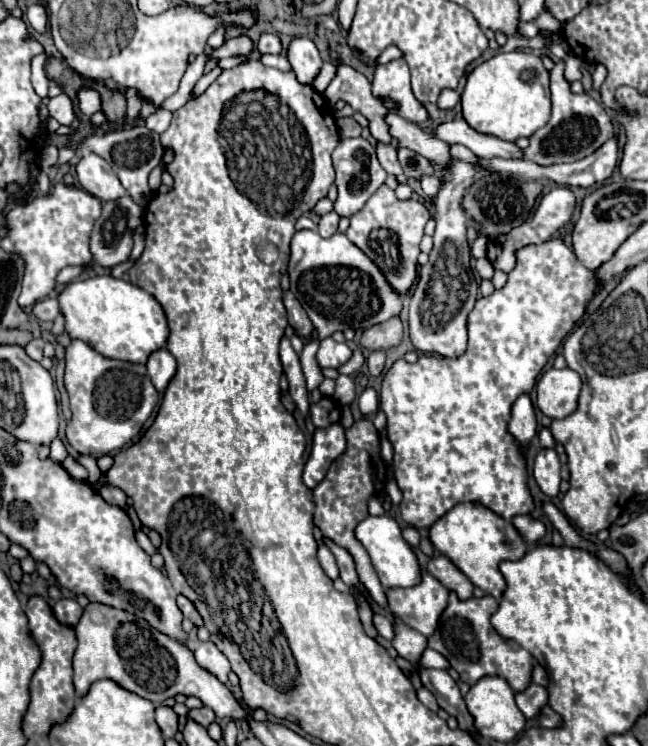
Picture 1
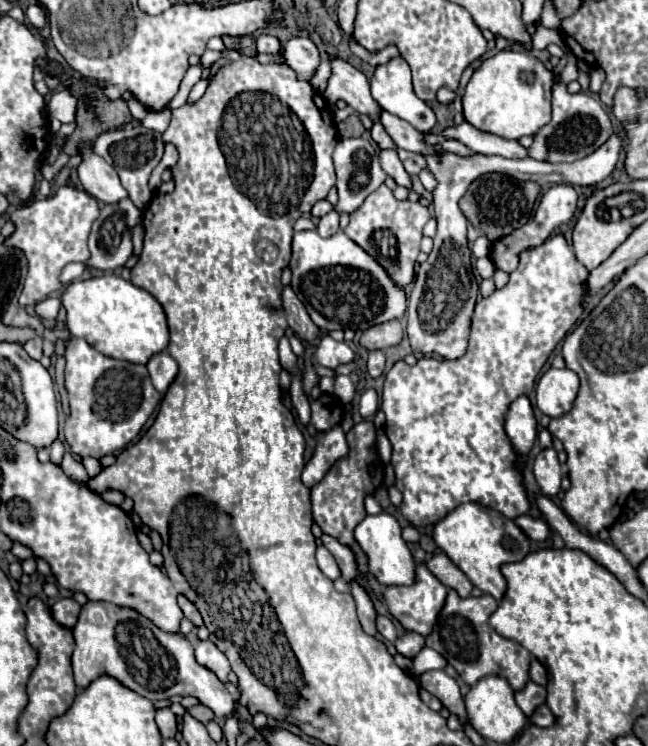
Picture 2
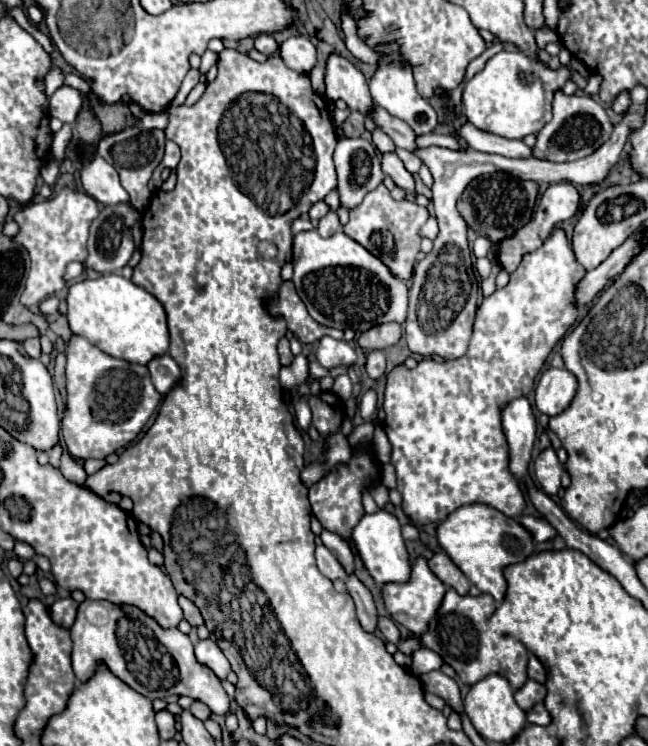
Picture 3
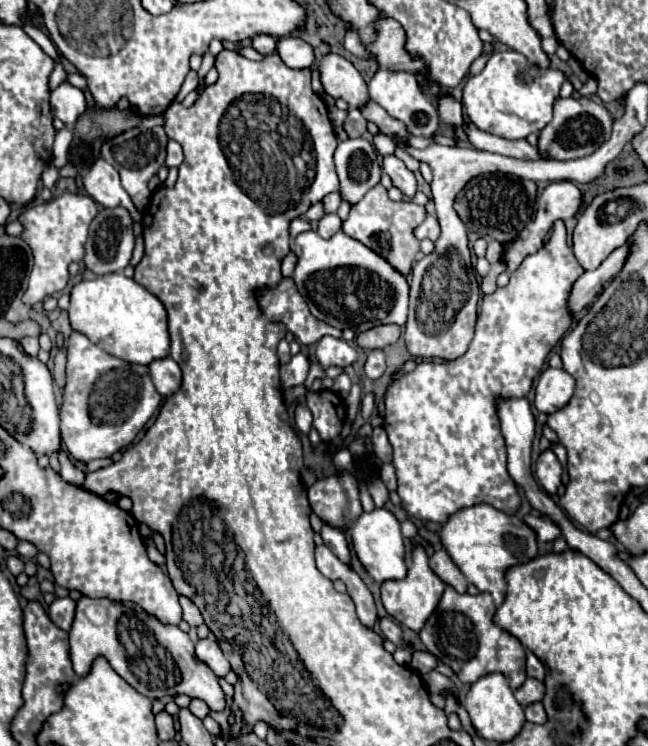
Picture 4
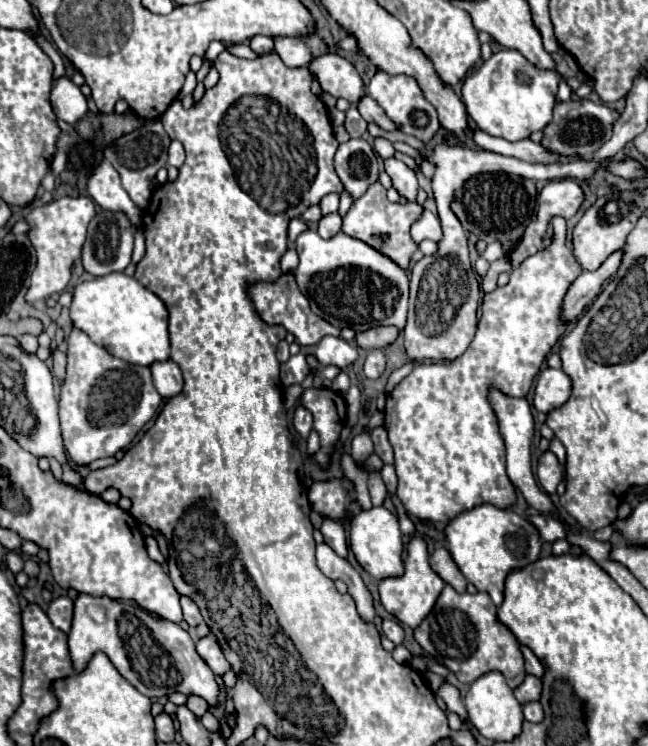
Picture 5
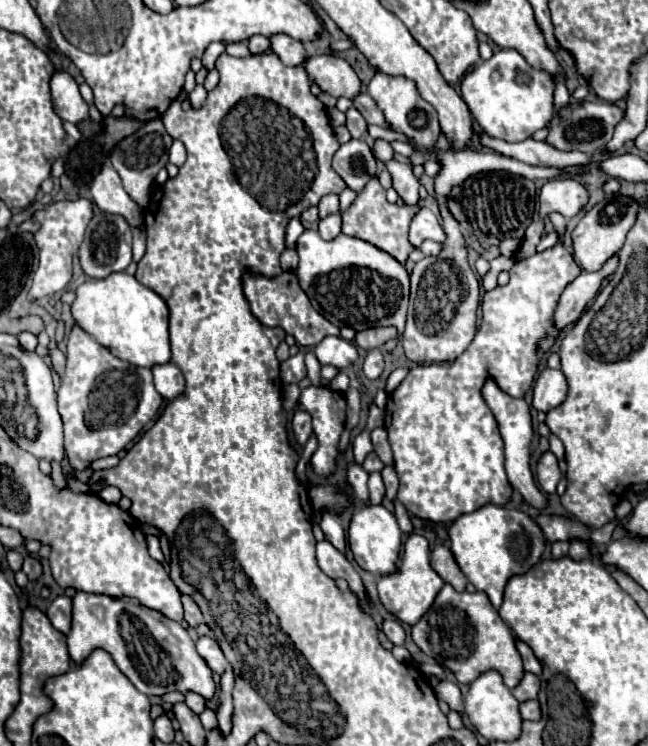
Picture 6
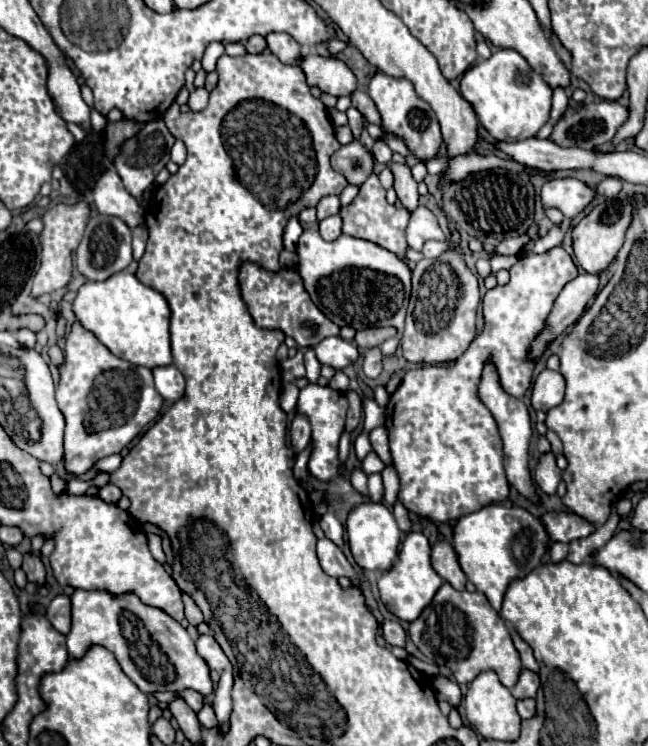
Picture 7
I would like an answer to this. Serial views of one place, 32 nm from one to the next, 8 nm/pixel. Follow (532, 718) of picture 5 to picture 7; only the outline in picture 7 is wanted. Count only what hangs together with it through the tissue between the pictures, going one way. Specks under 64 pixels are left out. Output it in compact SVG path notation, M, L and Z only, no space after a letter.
M518 700L518 714L522 718L534 718L536 714L536 700Z

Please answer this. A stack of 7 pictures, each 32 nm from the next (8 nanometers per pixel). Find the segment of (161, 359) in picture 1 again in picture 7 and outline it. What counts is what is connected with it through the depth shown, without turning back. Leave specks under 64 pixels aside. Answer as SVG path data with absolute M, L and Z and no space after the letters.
M170 364L170 366L158 366L152 372L154 372L156 390L160 392L160 396L168 404L176 402L184 394L184 376L182 376L182 372L174 364Z

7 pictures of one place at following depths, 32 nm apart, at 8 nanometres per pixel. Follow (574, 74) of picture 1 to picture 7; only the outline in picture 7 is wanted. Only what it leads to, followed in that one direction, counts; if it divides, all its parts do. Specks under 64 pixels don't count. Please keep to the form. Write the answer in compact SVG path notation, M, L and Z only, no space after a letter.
M498 50L488 60L474 64L460 80L460 94L472 106L480 126L502 142L532 138L550 118L552 88L516 50Z

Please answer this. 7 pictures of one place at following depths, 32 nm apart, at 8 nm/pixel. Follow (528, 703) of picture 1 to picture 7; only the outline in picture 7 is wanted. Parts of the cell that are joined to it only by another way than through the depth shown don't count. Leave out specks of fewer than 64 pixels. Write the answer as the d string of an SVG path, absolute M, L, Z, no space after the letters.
M522 670L520 680L516 682L516 686L510 690L514 698L524 700L524 698L536 698L536 692L540 688L540 678L538 674L530 672L530 670Z

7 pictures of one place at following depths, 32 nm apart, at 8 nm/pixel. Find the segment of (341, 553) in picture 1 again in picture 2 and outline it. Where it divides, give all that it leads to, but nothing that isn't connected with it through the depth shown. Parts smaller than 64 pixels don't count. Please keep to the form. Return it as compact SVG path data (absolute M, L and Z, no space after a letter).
M324 534L322 536L322 544L334 554L338 566L340 566L340 572L342 572L342 578L344 582L354 582L356 580L356 560L354 560L354 554L348 546L340 544L336 538Z

